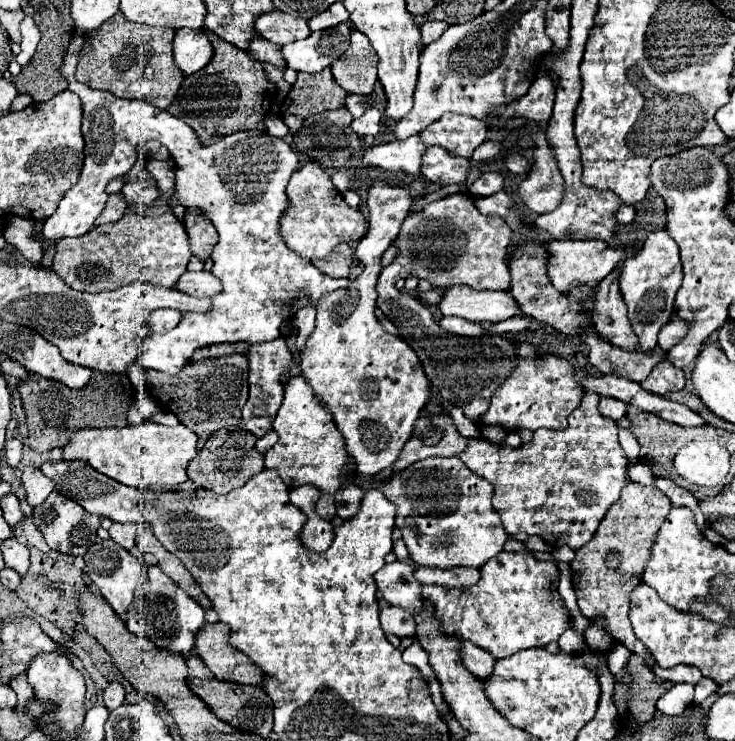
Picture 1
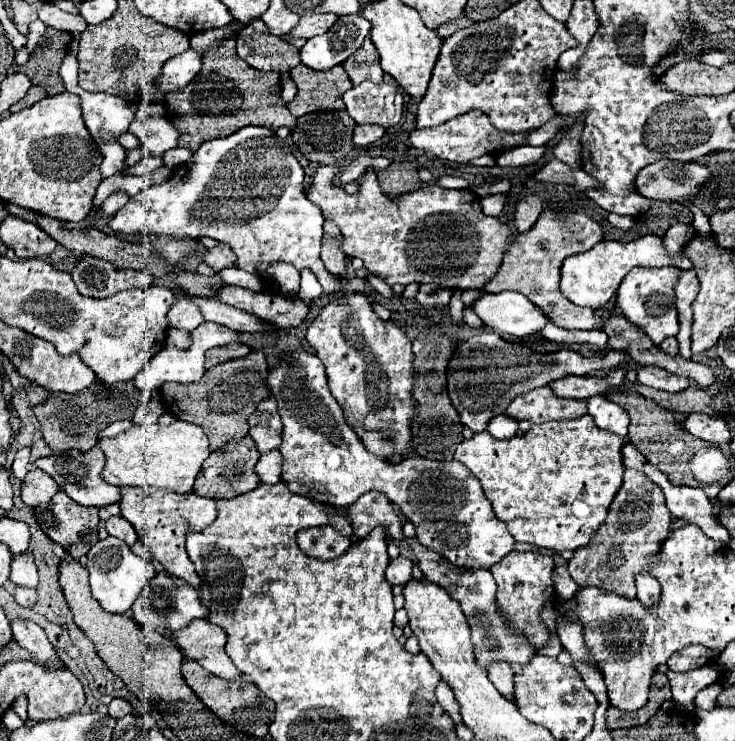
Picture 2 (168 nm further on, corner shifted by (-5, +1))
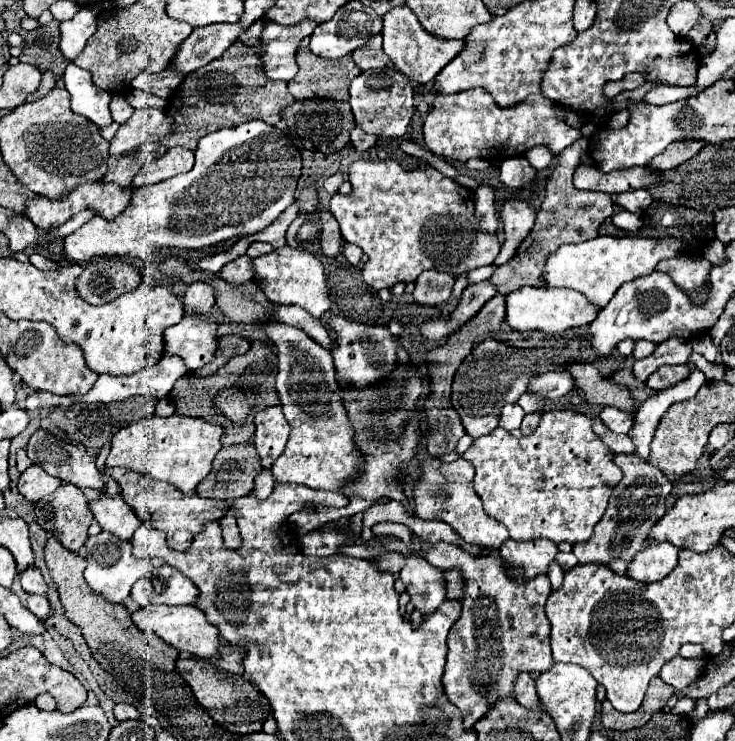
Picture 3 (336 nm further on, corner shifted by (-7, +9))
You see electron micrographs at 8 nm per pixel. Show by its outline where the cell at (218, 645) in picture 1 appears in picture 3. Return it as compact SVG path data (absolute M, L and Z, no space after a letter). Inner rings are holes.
M148 605L142 607L140 611L132 613L132 621L146 633L154 633L160 639L168 641L174 645L178 651L186 651L194 657L206 659L206 661L216 661L216 653L220 653L220 631L206 621L204 611L200 611L194 605L180 605L180 607L170 607L170 605Z

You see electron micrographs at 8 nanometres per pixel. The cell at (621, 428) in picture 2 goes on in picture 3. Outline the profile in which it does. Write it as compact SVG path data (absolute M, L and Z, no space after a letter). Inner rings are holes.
M604 407L602 413L600 413L600 419L610 431L620 433L620 435L626 435L632 429L632 423L634 423L628 413L624 413L616 407Z

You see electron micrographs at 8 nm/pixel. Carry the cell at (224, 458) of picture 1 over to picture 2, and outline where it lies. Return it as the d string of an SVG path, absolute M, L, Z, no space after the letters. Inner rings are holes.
M250 435L242 439L232 439L222 449L212 451L210 457L204 461L202 473L198 475L198 481L194 483L194 493L200 497L210 497L210 499L234 499L242 493L256 489L260 483L258 475L254 473L258 457L260 455L254 449L254 441L250 441Z

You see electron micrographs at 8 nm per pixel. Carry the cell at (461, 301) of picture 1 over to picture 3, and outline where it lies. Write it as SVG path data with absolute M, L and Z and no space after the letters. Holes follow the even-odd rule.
M520 287L506 295L506 323L520 331L542 331L542 333L562 333L570 327L592 323L598 315L600 307L586 301L586 297L574 289L536 289L536 287Z

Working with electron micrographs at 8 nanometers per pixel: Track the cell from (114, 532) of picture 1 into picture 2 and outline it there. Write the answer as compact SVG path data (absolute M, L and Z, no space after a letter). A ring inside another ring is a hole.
M116 515L116 517L110 517L106 523L104 523L108 535L112 537L118 537L122 539L126 545L132 545L136 539L138 539L138 533L136 529L122 517L122 515Z

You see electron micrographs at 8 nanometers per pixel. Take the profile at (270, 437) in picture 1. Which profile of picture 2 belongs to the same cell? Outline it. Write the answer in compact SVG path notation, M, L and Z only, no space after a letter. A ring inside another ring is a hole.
M280 451L274 453L262 453L260 461L256 465L256 475L260 477L260 483L274 485L280 481L280 465L282 465L282 455Z

